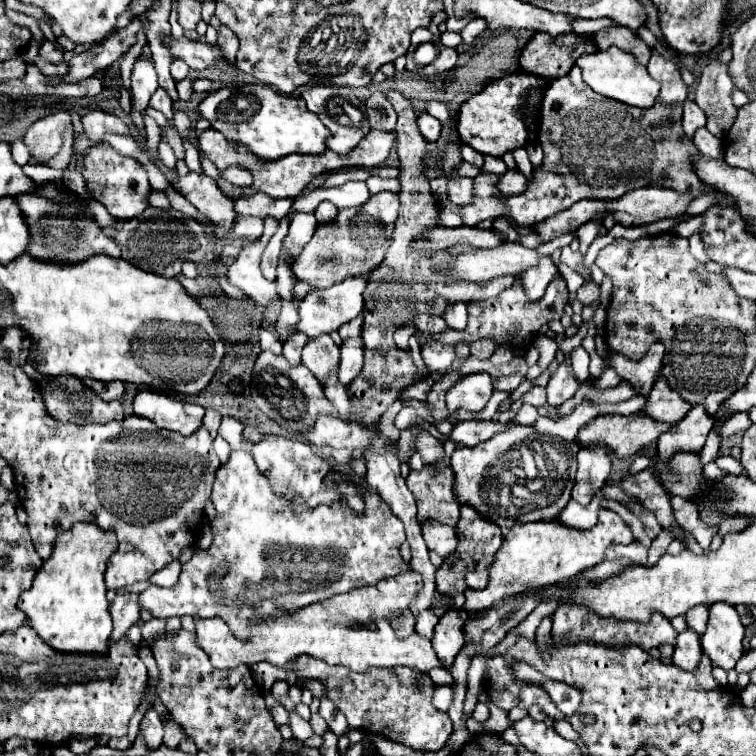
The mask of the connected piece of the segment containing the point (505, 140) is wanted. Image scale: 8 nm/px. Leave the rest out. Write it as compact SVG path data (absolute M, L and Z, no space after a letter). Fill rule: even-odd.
M514 72L490 82L482 92L470 96L462 104L456 118L456 130L460 134L460 142L476 148L480 154L490 154L490 156L502 156L506 150L526 146L528 136L534 136L534 132L528 134L530 120L526 118L526 90L532 86L546 86L546 84L548 80L522 72Z

